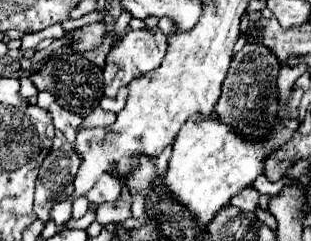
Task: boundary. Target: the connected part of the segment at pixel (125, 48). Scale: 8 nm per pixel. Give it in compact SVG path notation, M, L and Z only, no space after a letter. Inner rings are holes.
M145 27L139 31L127 31L109 51L107 55L107 63L103 69L103 83L105 83L105 95L107 97L115 97L117 91L125 85L131 83L131 79L135 79L137 75L145 73L145 71L153 71L153 67L161 65L161 59L167 51L167 43L165 43L165 35L161 33L159 27Z

